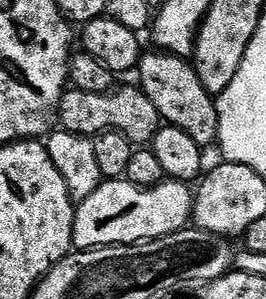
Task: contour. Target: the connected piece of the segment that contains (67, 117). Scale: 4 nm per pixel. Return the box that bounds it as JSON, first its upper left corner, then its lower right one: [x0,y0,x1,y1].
[57,85,161,144]

